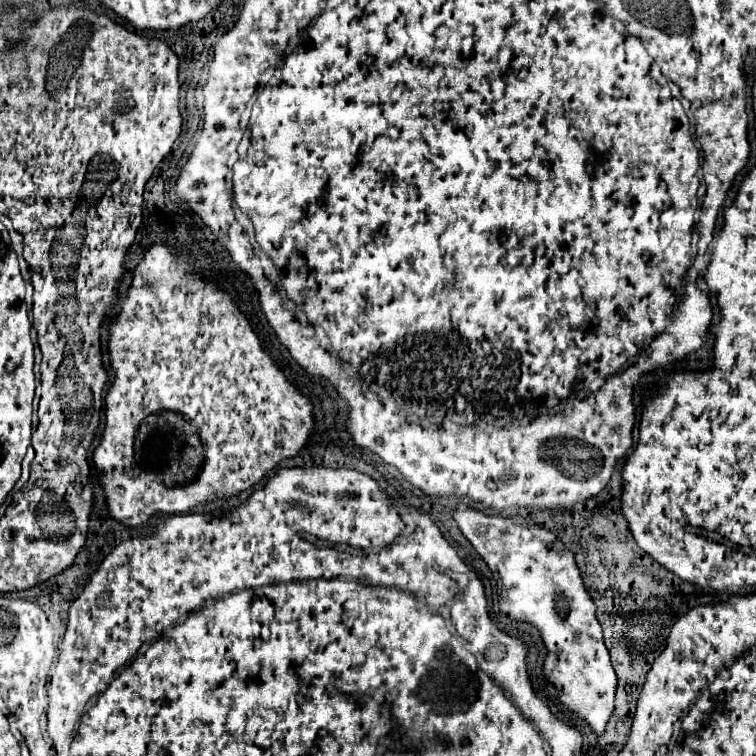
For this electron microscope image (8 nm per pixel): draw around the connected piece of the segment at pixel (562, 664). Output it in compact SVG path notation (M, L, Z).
M459 503L453 509L453 519L457 521L461 533L467 537L467 541L475 547L475 551L481 555L481 559L487 563L487 567L497 573L497 589L499 589L499 607L505 615L509 615L515 621L525 621L539 629L547 657L545 657L545 692L552 698L559 699L569 711L581 715L595 731L595 735L601 735L605 731L607 721L613 715L613 701L615 701L615 689L617 689L617 675L613 671L609 651L603 643L603 631L597 621L597 607L593 599L589 597L581 571L575 563L575 555L545 527L539 527L533 521L527 521L523 517L499 517L499 515L487 515L475 507L467 507L465 503Z

